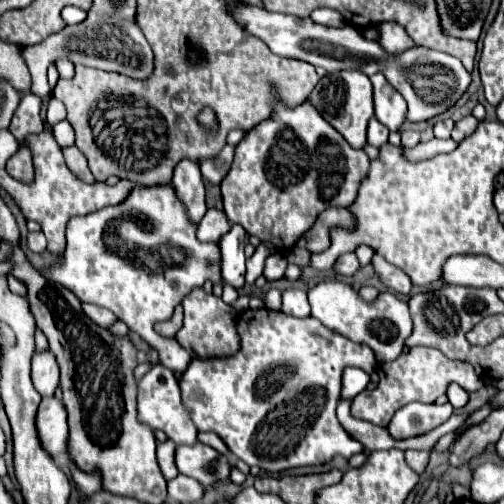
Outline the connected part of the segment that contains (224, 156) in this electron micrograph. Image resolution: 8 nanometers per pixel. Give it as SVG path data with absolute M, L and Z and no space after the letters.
M226 145L224 151L216 157L216 159L206 159L204 163L200 163L200 171L202 177L206 181L210 181L212 185L220 185L220 181L228 175L228 169L232 167L232 159L234 159L234 145Z

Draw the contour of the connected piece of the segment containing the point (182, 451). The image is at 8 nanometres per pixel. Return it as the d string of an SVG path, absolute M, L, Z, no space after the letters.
M194 443L194 445L178 445L176 447L176 467L182 475L188 475L200 481L204 487L214 485L216 481L224 481L230 477L230 461L226 455L216 449Z

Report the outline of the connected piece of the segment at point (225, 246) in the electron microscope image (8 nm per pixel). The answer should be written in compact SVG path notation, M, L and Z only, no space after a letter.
M232 225L228 235L220 241L220 251L222 251L222 283L232 285L234 289L240 289L245 283L246 256L245 242L247 233L244 227Z

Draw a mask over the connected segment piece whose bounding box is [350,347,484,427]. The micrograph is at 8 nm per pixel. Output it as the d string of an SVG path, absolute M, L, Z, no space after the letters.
M412 347L408 353L402 353L396 361L388 361L380 365L382 377L374 391L362 391L352 401L352 417L374 423L378 427L388 427L390 419L394 417L394 411L400 407L420 401L420 403L434 403L440 395L444 395L448 383L460 383L463 389L473 392L484 386L482 377L474 373L470 365L464 361L448 359L440 349L434 347Z

